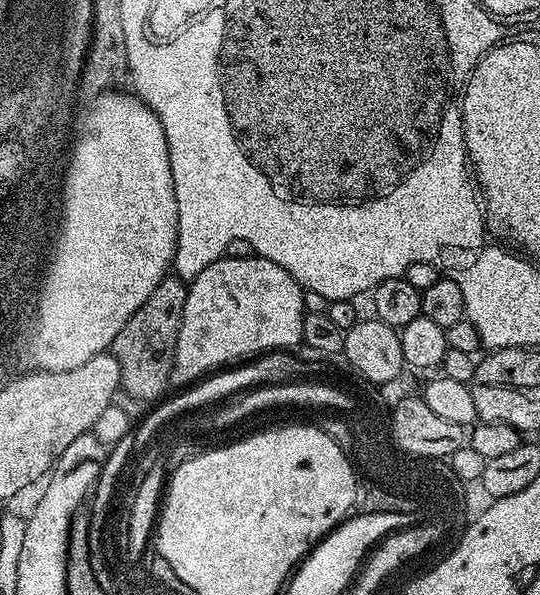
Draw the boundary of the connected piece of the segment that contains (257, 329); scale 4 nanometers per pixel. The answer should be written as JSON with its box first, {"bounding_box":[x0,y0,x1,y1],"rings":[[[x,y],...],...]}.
{"bounding_box":[173,254,303,386],"rings":[[[257,254],[248,258],[223,256],[200,270],[186,289],[173,379],[186,386],[223,366],[275,350],[293,349],[302,338],[303,291],[284,266],[276,266],[276,262]]]}

